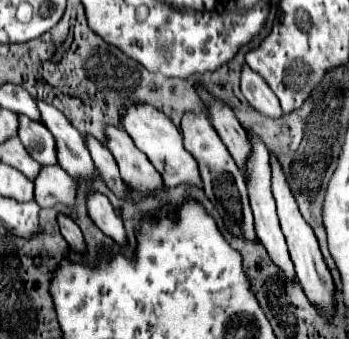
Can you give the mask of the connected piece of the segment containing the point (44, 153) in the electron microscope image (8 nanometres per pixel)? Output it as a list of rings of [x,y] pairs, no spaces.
[[[18,115],[18,137],[26,151],[30,151],[30,157],[38,159],[40,165],[56,165],[54,137],[42,123],[32,121],[26,115]]]

